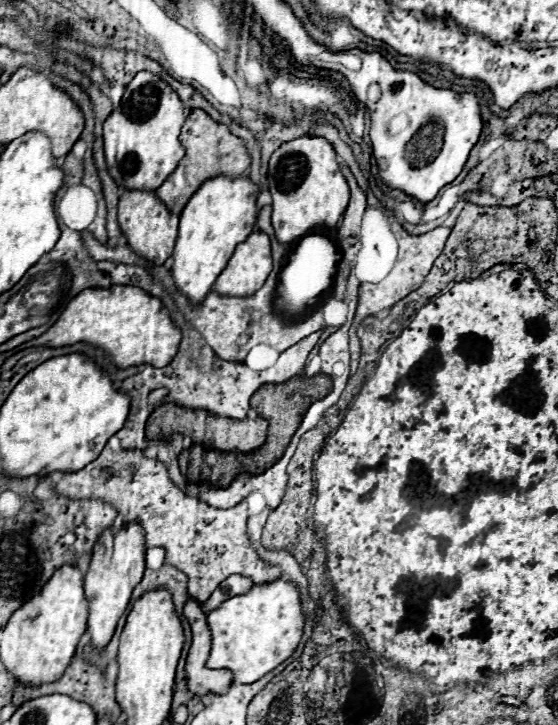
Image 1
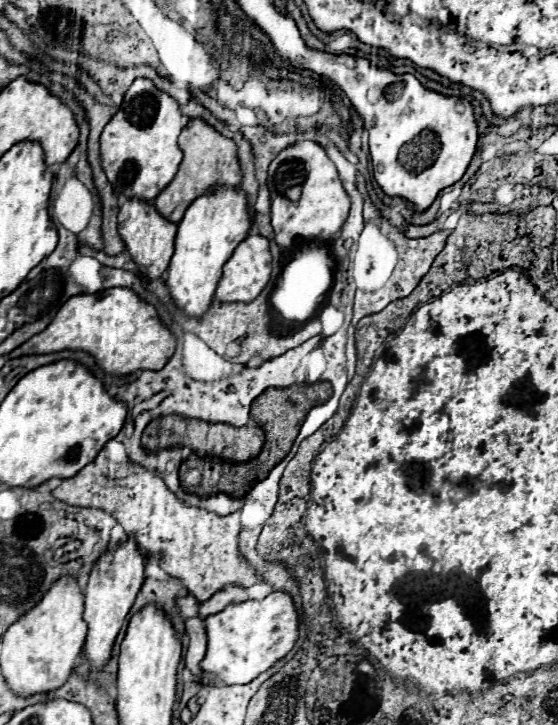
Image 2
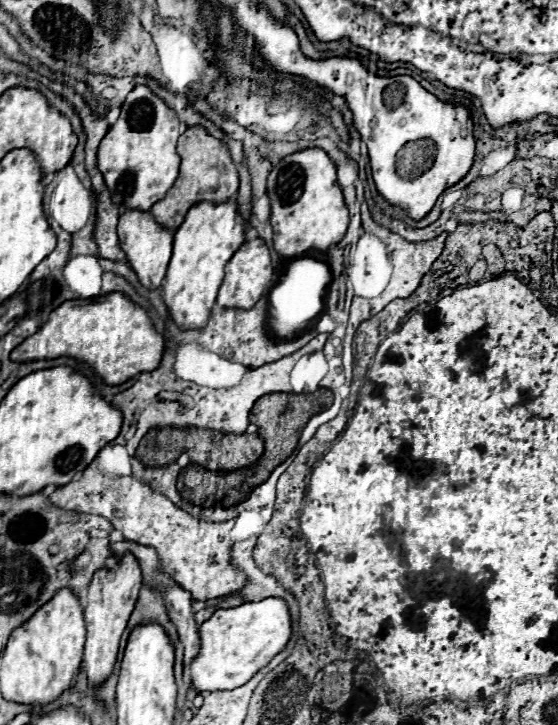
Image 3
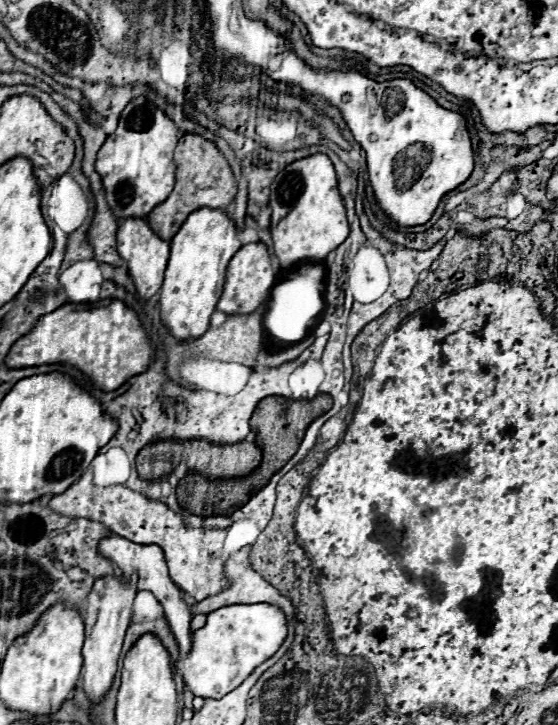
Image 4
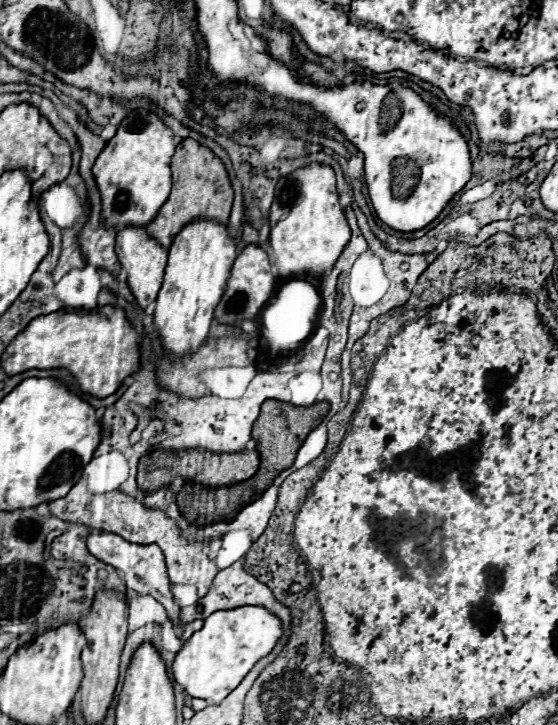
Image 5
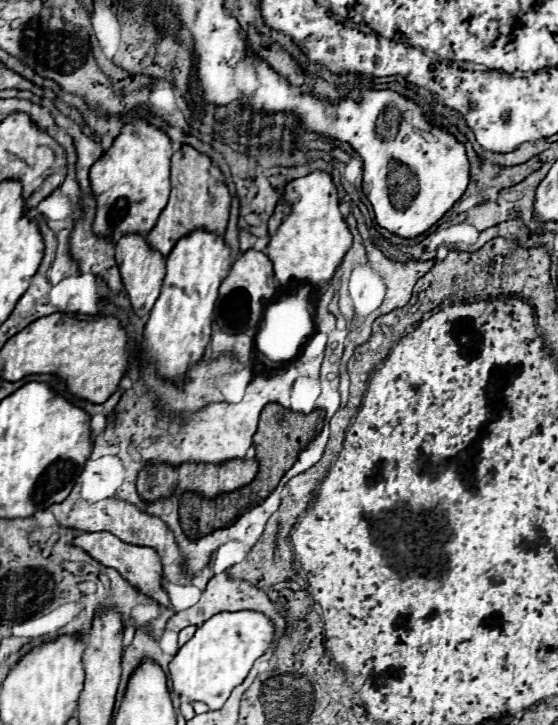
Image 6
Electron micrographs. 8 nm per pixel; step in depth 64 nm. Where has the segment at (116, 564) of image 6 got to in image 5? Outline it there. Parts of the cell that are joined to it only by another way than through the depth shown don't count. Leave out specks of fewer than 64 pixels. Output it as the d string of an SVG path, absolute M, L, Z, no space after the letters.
M100 532L100 534L90 534L86 538L86 548L90 550L92 556L96 556L98 560L114 566L116 570L122 572L124 576L124 582L130 590L138 592L138 594L148 594L152 598L156 598L168 612L170 620L176 622L178 620L178 612L180 608L174 604L174 598L172 598L172 592L170 592L170 580L168 580L168 574L166 574L166 564L164 564L164 554L162 550L156 546L156 544L150 544L150 546L140 546L140 544L132 544L132 542L126 542L124 538L116 536L116 534L110 534L110 532Z

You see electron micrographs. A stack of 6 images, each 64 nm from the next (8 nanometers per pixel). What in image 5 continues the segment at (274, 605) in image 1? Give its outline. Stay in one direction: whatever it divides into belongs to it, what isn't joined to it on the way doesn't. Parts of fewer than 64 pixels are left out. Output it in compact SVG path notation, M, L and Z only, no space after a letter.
M242 606L242 608L234 608L234 610L218 610L214 614L210 614L204 620L202 630L194 632L186 644L180 648L180 652L176 654L174 662L172 662L172 676L174 682L180 684L184 688L184 692L192 698L202 698L208 704L220 704L242 680L244 676L250 672L250 668L264 656L268 656L272 652L272 648L276 646L276 642L282 636L282 624L280 620L268 612L266 608L260 606Z

